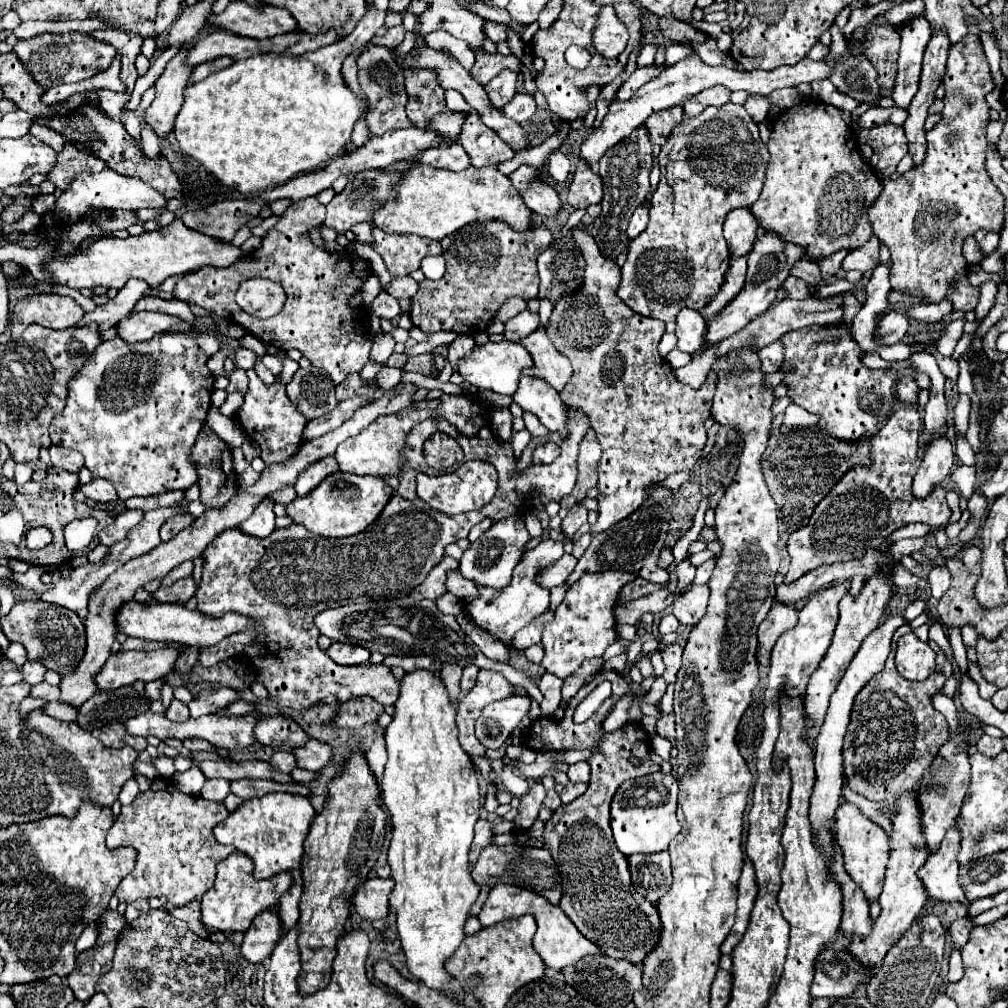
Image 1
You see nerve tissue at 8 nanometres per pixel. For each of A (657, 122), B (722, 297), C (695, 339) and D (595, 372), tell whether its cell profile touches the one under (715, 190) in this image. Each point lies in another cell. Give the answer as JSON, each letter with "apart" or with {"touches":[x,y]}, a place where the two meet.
{"A":{"touches":[672,130]},"B":{"touches":[720,287]},"C":{"touches":[688,308]},"D":{"touches":[630,307]}}

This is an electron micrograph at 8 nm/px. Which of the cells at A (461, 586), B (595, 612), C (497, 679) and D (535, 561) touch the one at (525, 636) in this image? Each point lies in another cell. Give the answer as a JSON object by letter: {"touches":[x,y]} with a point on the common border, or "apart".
{"A":"apart","B":{"touches":[544,625]},"C":"apart","D":{"touches":[527,624]}}

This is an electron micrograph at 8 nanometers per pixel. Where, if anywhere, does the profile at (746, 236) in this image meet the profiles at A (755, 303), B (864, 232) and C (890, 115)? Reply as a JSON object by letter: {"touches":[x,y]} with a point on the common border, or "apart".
{"A":{"touches":[753,242]},"B":{"touches":[755,217]},"C":"apart"}

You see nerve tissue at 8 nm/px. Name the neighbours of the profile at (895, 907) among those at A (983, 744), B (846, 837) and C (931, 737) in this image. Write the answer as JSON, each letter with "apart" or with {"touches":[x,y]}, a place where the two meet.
{"A":"apart","B":{"touches":[885,868]},"C":{"touches":[897,796]}}

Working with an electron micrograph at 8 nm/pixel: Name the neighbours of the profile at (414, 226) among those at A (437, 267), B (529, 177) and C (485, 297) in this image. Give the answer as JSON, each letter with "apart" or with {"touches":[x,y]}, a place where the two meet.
{"A":"apart","B":{"touches":[520,195]},"C":{"touches":[486,223]}}

